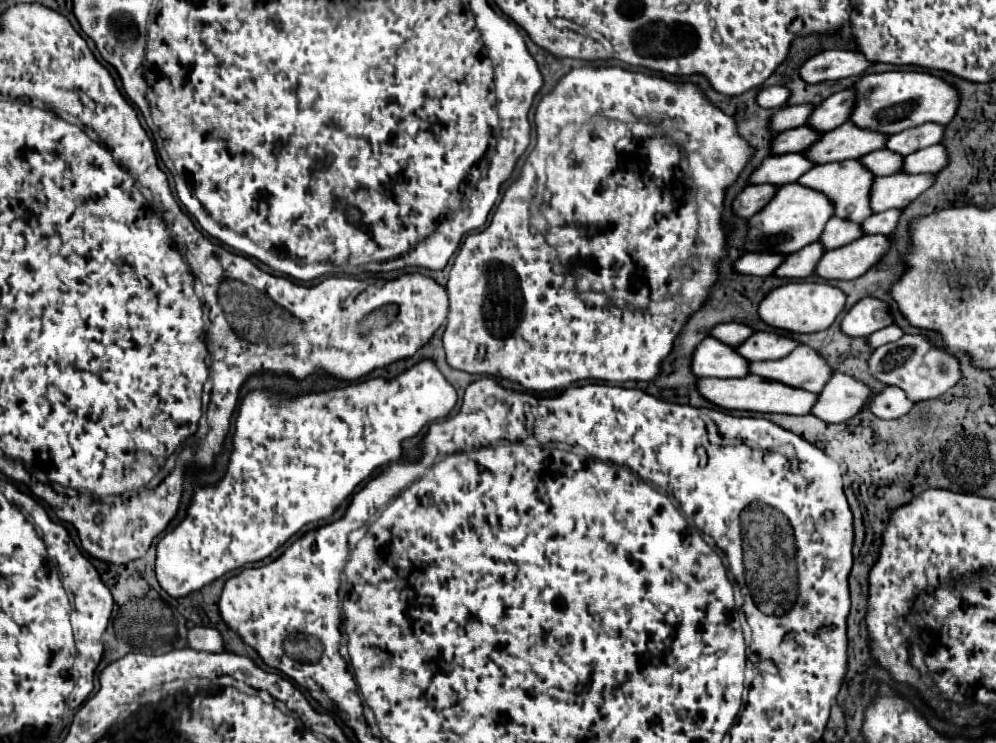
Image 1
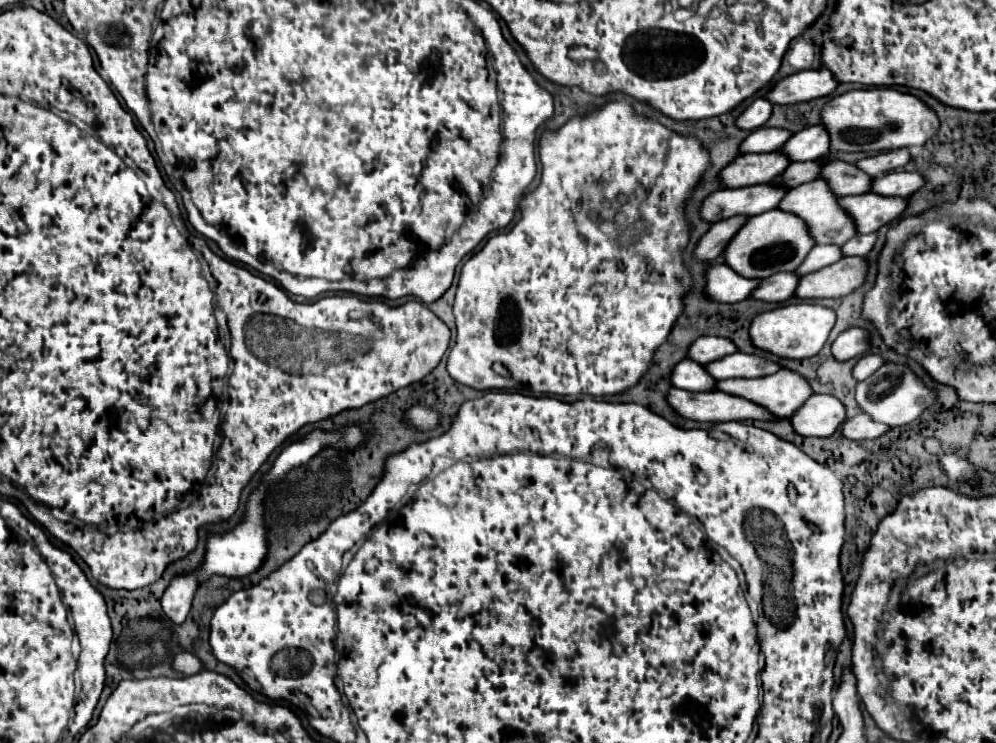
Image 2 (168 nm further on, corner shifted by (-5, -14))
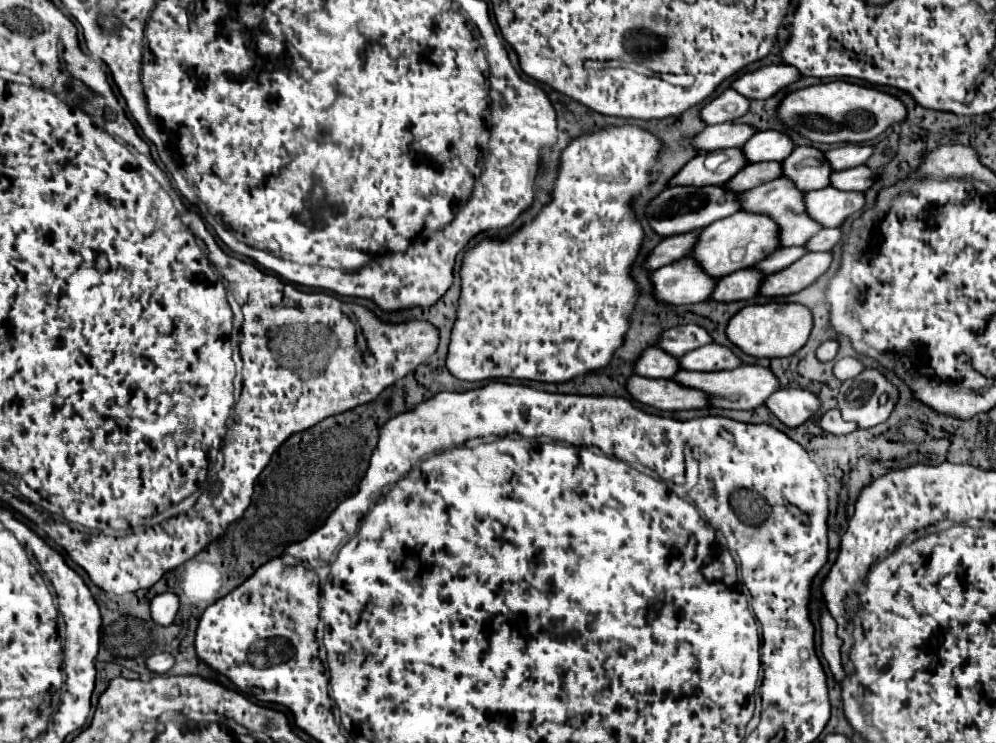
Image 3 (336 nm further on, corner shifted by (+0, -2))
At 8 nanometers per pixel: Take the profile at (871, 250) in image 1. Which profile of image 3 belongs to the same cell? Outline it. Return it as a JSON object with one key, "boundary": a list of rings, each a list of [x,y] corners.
{"boundary":[[[808,252],[802,256],[802,260],[790,264],[782,272],[768,274],[766,280],[762,280],[762,292],[760,296],[776,298],[776,296],[790,296],[812,284],[820,274],[826,272],[830,266],[830,252]]]}

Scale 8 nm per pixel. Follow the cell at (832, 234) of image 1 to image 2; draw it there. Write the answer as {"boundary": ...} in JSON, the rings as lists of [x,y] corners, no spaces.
{"boundary":[[[817,244],[817,246],[809,252],[807,260],[799,266],[797,274],[805,276],[805,274],[809,274],[809,272],[817,272],[817,270],[829,266],[829,264],[835,264],[835,262],[841,260],[841,258],[843,258],[843,252],[839,252],[839,246],[837,246],[837,244]]]}

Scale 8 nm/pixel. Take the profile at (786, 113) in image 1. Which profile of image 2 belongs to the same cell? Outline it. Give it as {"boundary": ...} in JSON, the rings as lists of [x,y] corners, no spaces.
{"boundary":[[[763,126],[763,128],[757,128],[753,130],[745,142],[741,144],[741,152],[743,154],[751,154],[751,152],[775,152],[775,150],[781,150],[781,146],[793,136],[793,132],[787,132],[785,128],[769,128],[769,126]]]}

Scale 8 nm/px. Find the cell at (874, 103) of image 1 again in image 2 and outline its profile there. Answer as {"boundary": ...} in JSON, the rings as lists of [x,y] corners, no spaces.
{"boundary":[[[865,88],[835,96],[821,114],[821,124],[831,134],[831,152],[883,152],[923,146],[939,132],[939,116],[913,94],[893,88]]]}

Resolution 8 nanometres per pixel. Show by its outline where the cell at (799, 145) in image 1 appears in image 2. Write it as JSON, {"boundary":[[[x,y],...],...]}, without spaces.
{"boundary":[[[779,150],[769,154],[741,154],[721,172],[721,178],[727,188],[765,184],[777,180],[787,166],[789,160]]]}

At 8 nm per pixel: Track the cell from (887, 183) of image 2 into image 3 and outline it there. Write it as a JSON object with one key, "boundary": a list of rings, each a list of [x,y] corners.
{"boundary":[[[858,166],[842,172],[832,172],[830,186],[844,192],[864,192],[872,186],[872,170],[868,166]]]}

